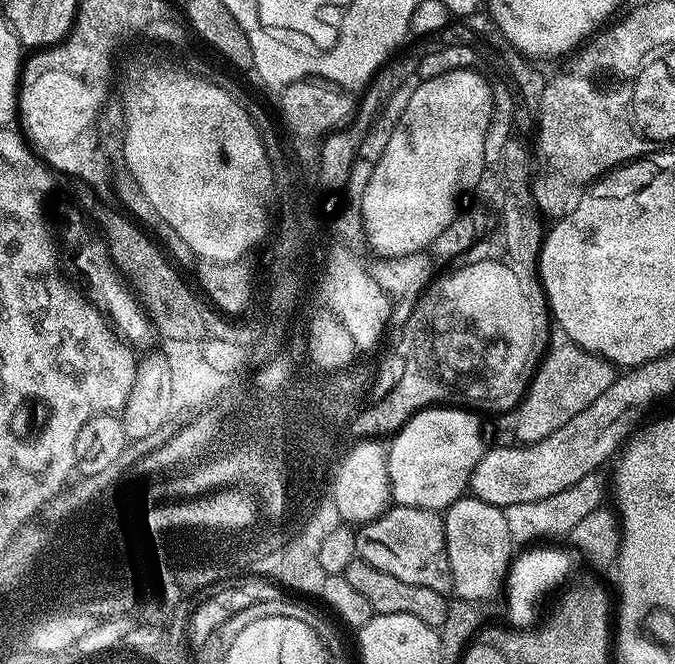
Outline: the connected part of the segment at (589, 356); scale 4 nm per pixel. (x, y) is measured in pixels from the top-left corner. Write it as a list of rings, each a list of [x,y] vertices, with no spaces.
[[[571,342],[563,343],[553,345],[545,353],[528,391],[515,409],[516,418],[512,420],[512,425],[519,443],[533,444],[549,437],[575,414],[590,406],[600,394],[604,394],[615,380],[616,370],[611,363]]]

